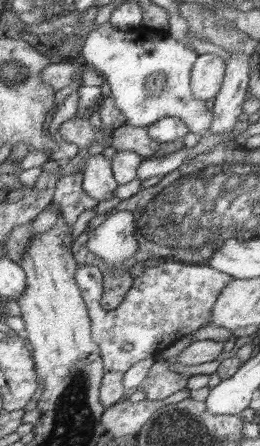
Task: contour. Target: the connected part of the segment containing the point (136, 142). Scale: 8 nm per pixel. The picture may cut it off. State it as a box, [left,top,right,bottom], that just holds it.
[111,123,160,158]

